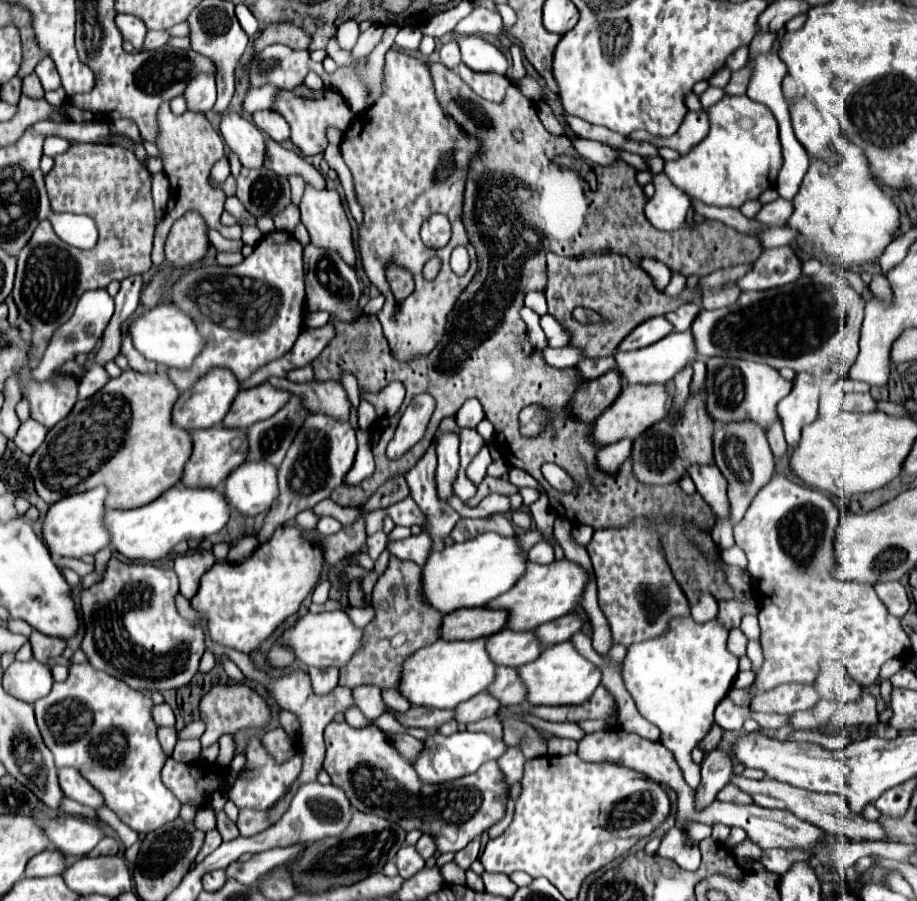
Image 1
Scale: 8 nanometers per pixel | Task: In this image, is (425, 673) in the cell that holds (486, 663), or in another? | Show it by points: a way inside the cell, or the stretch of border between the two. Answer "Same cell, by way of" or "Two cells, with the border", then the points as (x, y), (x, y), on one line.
Same cell, by way of (455, 665)

